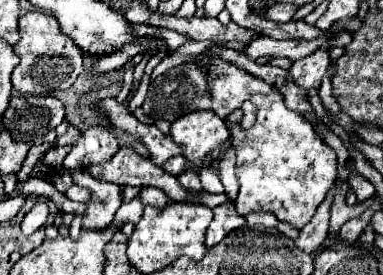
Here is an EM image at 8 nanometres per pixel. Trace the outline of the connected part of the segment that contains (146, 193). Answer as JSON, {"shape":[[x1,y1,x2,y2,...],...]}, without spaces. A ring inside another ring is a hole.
{"shape":[[145,186,145,188,141,188,141,192,139,192,139,198,141,198,141,202,143,202,143,206,147,206,147,204,153,204,153,206,165,206,167,202,169,202,169,198,167,196,163,196,163,192,161,190,157,190,157,188,151,188,151,186]]}

